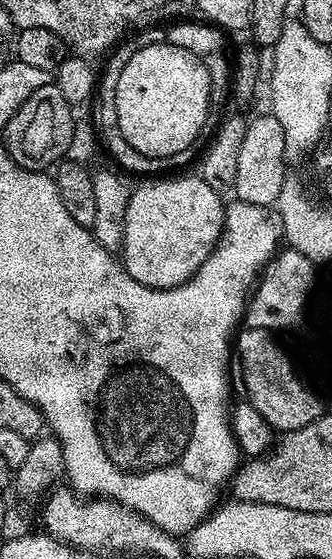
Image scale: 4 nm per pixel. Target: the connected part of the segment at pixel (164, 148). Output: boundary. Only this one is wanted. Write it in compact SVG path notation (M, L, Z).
M167 40L161 42L152 42L149 46L144 46L141 50L138 48L132 50L130 60L126 60L126 64L122 68L122 72L118 76L118 84L116 85L116 107L118 108L118 128L122 132L122 136L126 136L126 140L138 152L142 152L147 158L171 158L175 159L176 154L180 154L183 150L188 150L196 142L196 137L200 134L200 129L204 126L204 121L208 118L208 110L212 106L212 97L210 96L210 72L206 72L206 64L202 64L202 60L198 60L198 56L194 56L190 52L186 52L182 48L173 46Z

